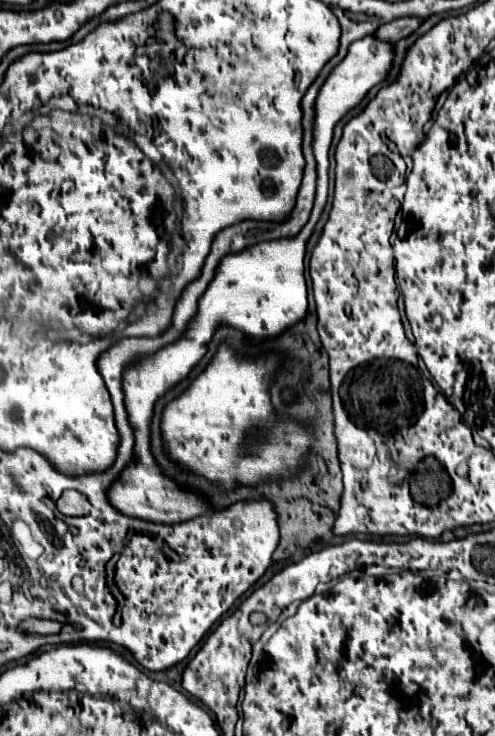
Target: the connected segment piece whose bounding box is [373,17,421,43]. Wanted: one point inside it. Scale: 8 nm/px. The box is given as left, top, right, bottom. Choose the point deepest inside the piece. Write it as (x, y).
(393, 31)

